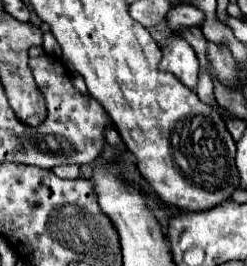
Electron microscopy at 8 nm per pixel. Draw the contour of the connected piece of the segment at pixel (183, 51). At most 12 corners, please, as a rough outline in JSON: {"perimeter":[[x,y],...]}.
{"perimeter":[[183,38],[163,50],[159,70],[191,90],[199,78],[197,56]]}

